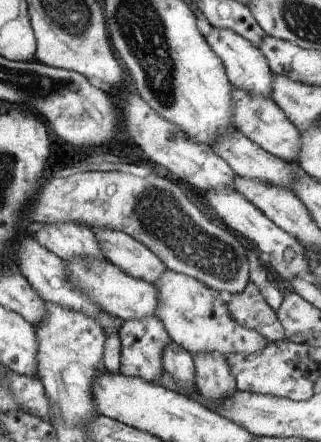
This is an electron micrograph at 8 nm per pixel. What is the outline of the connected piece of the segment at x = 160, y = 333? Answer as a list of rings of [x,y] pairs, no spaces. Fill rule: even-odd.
[[[146,316],[140,320],[128,320],[122,322],[119,340],[121,343],[120,352],[120,374],[128,378],[142,378],[150,384],[159,384],[160,377],[165,375],[163,368],[164,351],[171,346],[173,341],[167,329],[164,328],[162,320],[158,317]]]

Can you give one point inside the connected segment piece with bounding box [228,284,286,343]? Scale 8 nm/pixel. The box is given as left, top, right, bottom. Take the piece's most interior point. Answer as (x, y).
(249, 308)

